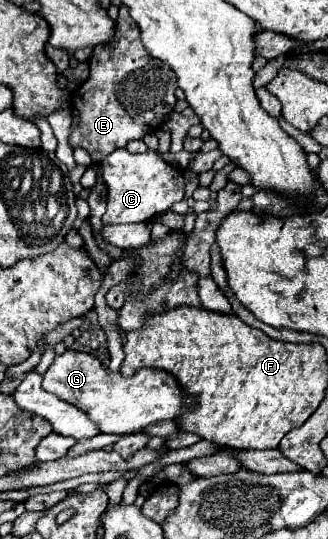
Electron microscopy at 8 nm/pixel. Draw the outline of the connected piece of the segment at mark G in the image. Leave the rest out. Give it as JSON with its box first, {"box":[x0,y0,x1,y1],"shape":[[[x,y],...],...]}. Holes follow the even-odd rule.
{"box":[42,349,198,435],"shape":[[[70,349],[62,355],[56,355],[52,365],[42,377],[44,377],[42,387],[46,391],[82,409],[90,417],[90,421],[98,425],[102,433],[116,433],[116,435],[138,433],[148,425],[160,421],[172,421],[182,413],[192,411],[192,407],[198,401],[196,395],[186,393],[182,385],[176,383],[174,375],[170,375],[168,371],[156,371],[148,367],[138,369],[132,377],[122,377],[120,373],[106,369],[96,357]],[[106,429],[122,429],[122,431],[106,431]]]}

